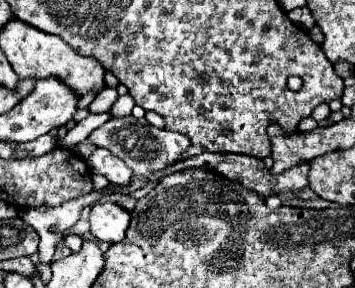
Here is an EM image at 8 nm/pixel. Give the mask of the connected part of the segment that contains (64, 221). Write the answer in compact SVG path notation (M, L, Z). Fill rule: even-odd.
M93 191L85 197L79 197L75 201L67 201L59 207L49 207L49 209L25 209L19 213L19 217L25 219L27 225L31 225L37 235L41 237L39 243L39 259L43 263L51 263L55 243L63 237L63 231L73 227L79 221L79 215L85 207L101 199L105 193L103 191Z

